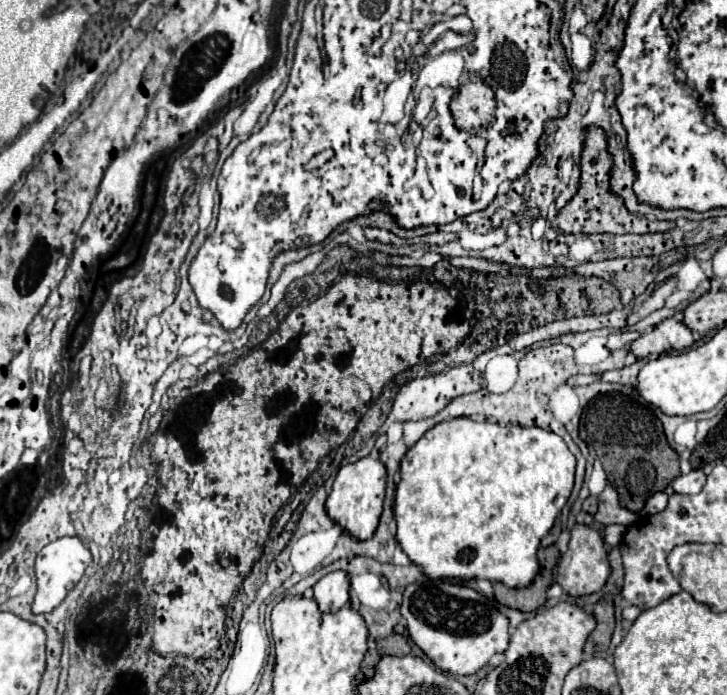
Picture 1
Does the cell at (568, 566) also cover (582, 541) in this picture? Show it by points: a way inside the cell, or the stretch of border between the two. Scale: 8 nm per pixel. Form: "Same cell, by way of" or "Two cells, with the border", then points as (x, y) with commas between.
Same cell, by way of (570, 567)

